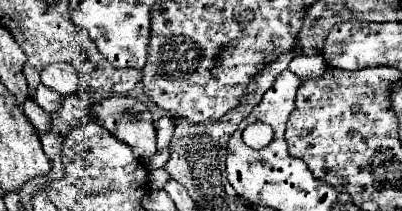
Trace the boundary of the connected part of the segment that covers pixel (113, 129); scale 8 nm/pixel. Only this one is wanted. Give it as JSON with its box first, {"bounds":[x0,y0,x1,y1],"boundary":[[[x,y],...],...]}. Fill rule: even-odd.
{"bounds":[92,97,156,163],"boundary":[[[132,97],[100,99],[92,105],[94,119],[116,139],[132,147],[136,159],[146,163],[156,149],[156,133],[150,111]]]}

